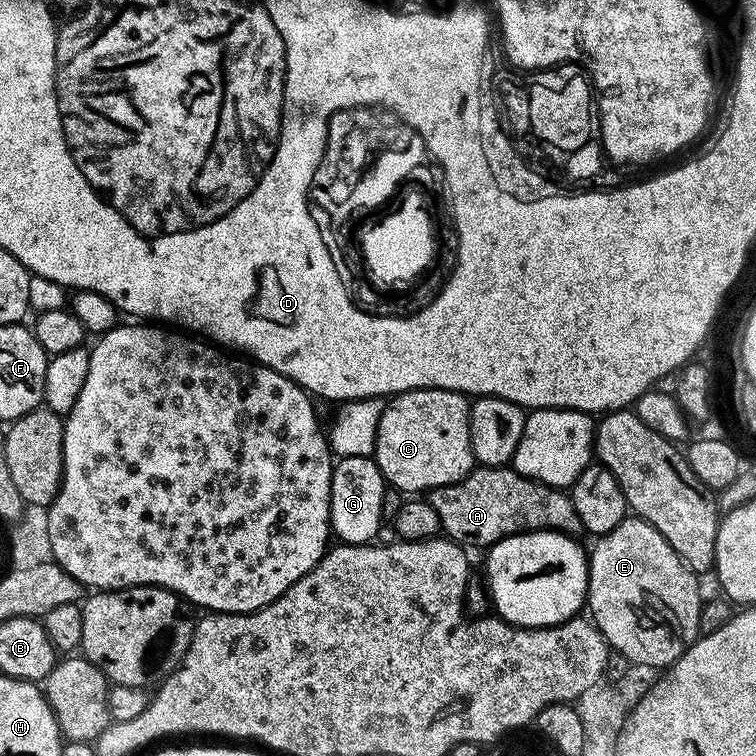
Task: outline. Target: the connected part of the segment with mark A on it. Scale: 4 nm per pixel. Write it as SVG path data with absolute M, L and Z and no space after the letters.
M511 466L473 467L458 482L431 489L426 499L438 514L443 535L461 546L473 544L487 550L500 540L522 532L563 532L573 538L584 532L582 518L578 518L578 510L574 510L567 491L531 480L529 476L519 476Z

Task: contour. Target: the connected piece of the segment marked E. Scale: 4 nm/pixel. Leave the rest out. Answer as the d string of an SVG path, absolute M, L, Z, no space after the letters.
M625 518L595 541L588 556L586 606L609 647L633 665L663 670L699 637L698 616L704 601L697 573L644 520Z

